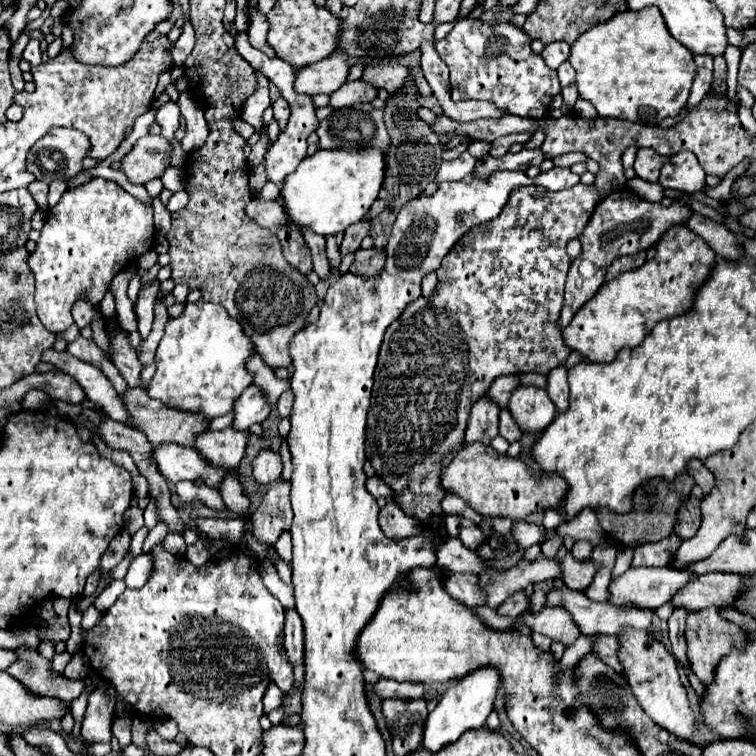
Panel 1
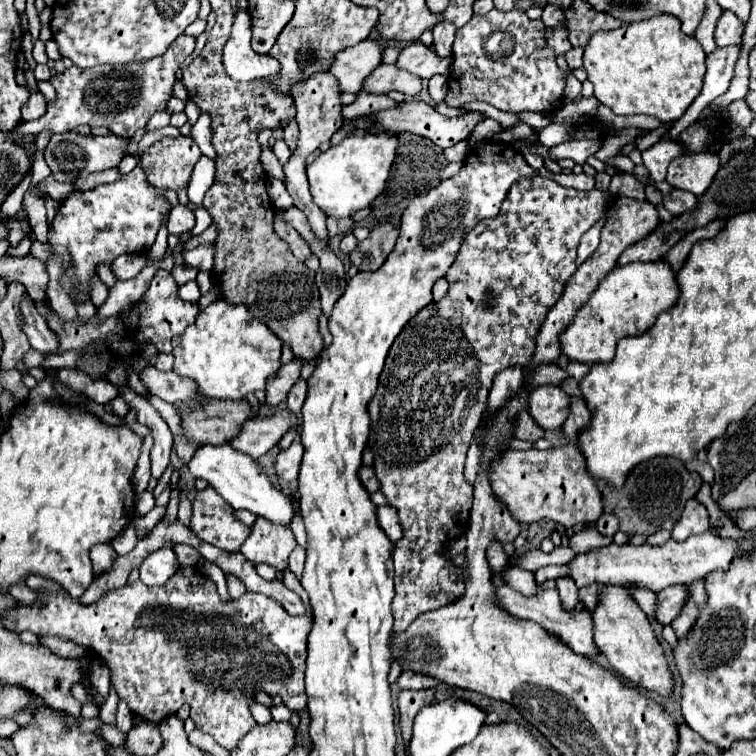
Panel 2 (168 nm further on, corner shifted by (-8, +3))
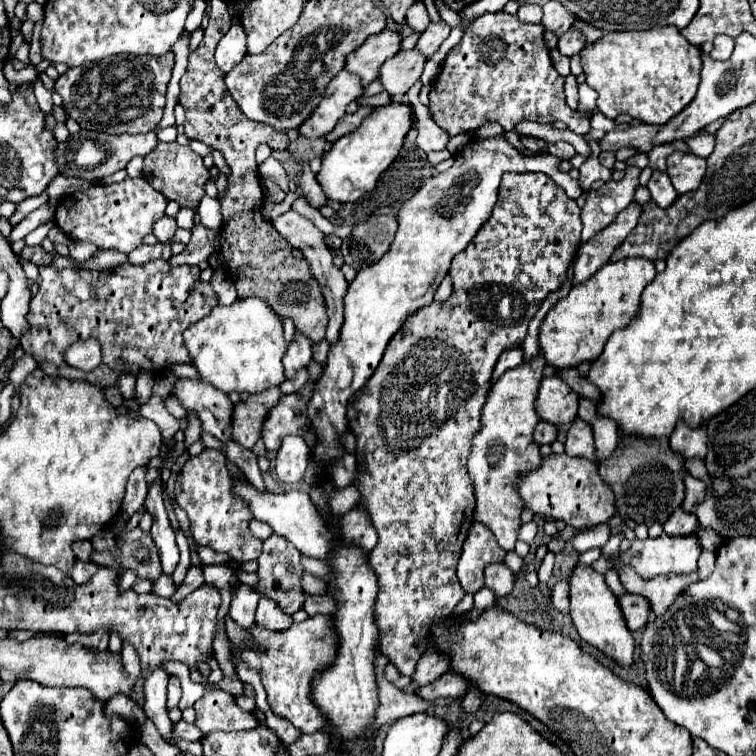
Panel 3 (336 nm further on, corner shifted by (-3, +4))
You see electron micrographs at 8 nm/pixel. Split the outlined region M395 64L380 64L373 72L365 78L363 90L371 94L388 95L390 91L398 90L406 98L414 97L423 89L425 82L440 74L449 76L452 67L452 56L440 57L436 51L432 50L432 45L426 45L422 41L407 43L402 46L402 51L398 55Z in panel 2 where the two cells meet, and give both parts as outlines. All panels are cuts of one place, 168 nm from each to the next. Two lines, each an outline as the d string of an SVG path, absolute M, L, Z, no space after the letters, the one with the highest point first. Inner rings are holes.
M422 41L404 44L397 59L396 67L418 75L424 83L437 74L449 76L453 61L452 56L440 57Z
M380 64L365 78L363 90L371 94L388 95L390 91L398 90L406 98L414 97L423 89L424 81L416 74L396 67L395 64Z

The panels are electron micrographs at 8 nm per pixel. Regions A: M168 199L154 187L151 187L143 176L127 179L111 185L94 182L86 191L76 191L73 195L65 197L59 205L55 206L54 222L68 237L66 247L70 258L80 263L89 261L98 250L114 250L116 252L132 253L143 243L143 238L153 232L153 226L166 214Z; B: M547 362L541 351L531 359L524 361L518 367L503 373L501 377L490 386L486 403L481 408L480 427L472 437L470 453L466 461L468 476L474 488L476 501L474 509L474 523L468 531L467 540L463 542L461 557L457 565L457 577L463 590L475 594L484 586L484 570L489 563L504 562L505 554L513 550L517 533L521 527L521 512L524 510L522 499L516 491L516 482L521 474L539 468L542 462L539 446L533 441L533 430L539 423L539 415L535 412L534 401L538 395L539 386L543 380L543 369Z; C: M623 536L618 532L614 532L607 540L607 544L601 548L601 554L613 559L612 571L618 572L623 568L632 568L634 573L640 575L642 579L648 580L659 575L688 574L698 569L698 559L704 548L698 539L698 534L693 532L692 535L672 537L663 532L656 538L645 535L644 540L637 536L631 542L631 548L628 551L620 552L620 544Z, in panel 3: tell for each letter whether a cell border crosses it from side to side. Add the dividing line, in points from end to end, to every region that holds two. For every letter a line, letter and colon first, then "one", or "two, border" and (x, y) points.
A: two, border (68, 240), (92, 242), (98, 249)
B: two, border (474, 522), (478, 521), (484, 524), (496, 541), (507, 550)
C: one

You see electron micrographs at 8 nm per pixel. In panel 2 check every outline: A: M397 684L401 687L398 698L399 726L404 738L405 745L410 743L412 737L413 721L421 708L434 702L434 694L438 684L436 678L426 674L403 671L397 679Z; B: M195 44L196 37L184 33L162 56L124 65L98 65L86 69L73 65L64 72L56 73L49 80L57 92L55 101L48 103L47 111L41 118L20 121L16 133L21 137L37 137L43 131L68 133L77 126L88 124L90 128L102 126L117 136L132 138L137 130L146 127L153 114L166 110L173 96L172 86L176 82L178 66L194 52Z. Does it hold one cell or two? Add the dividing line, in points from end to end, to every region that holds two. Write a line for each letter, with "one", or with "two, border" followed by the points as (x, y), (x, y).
A: two, border (433, 689), (417, 689), (402, 690)
B: one

